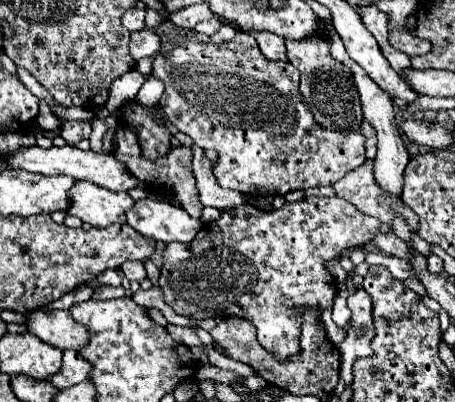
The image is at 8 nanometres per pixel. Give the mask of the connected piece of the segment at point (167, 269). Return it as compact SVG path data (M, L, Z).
M308 196L308 198L302 198L300 202L286 202L280 210L262 210L262 208L256 208L254 204L240 204L240 206L234 206L234 208L226 208L226 210L220 210L220 218L212 224L206 224L200 232L198 232L198 238L194 242L190 242L190 246L186 244L178 244L178 242L170 242L162 254L162 268L160 268L160 278L158 278L158 286L162 288L164 292L164 300L166 304L176 312L176 314L182 314L182 316L188 316L188 318L194 318L194 320L204 320L204 318L224 318L224 316L244 316L244 318L250 318L252 324L256 326L258 330L258 342L260 346L270 352L278 362L284 362L286 358L290 356L296 356L300 352L300 335L302 326L298 326L298 308L300 306L314 306L318 310L326 310L326 308L332 308L334 304L334 296L336 296L336 280L332 278L332 274L326 270L326 262L330 258L336 258L340 256L342 250L346 248L352 248L352 246L358 246L360 242L366 244L370 242L374 236L378 236L380 232L380 222L376 218L370 218L358 210L354 210L354 206L350 206L350 202L342 200L342 198L320 198L320 196Z

